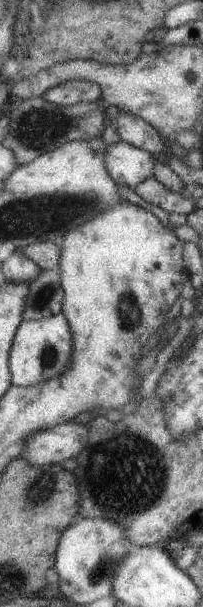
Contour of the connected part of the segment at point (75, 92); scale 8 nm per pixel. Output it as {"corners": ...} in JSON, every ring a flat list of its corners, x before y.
{"corners":[[71,80,49,88,40,97,56,106,73,105,101,99,101,88,93,82]]}

